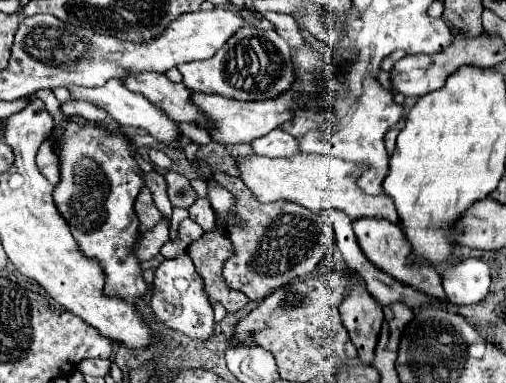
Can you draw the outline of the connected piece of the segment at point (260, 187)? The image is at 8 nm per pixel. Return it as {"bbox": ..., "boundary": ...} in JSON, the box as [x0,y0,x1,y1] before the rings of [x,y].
{"bbox":[235,153,397,223],"boundary":[[[295,153],[293,157],[259,157],[259,155],[247,155],[247,157],[235,157],[239,177],[243,183],[253,191],[257,201],[269,203],[269,201],[293,201],[299,203],[311,211],[321,209],[341,209],[351,219],[357,217],[385,217],[391,223],[397,223],[397,211],[389,195],[367,195],[357,187],[357,177],[361,173],[361,165],[353,165],[347,161],[341,161],[337,157],[327,155],[309,155],[309,153]]]}

